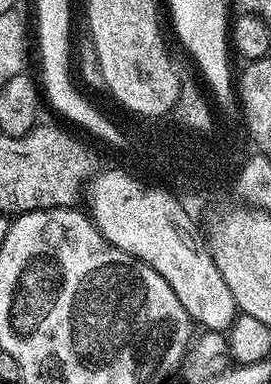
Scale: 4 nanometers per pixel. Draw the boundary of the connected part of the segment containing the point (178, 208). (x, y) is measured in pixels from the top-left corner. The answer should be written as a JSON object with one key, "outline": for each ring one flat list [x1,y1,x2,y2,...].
{"outline":[[119,167,99,176,100,173,90,184,90,215,96,229,118,250,126,250,126,254,162,274,186,314,199,327,201,324,209,333,230,329,238,315,234,294,230,294,230,286,226,286,226,278,222,278,211,252,201,245,200,249,195,238,188,236,194,232,194,226,186,222,183,203,166,189,145,188,136,180,125,178]]}

